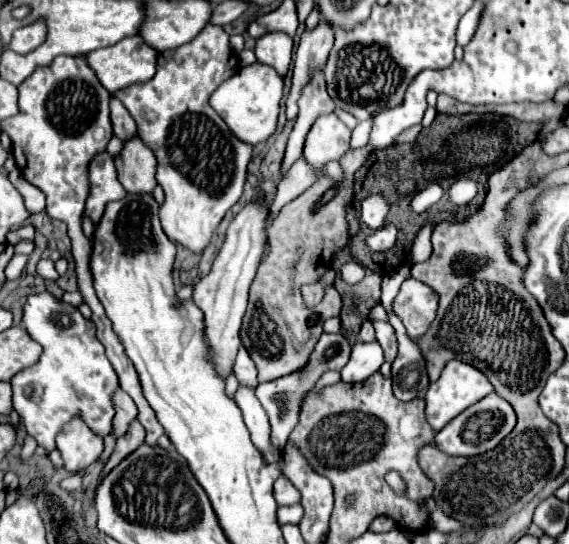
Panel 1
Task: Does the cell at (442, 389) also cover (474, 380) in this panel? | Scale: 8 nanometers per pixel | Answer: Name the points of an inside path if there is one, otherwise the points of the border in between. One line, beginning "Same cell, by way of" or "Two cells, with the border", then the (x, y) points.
Same cell, by way of (446, 386)

